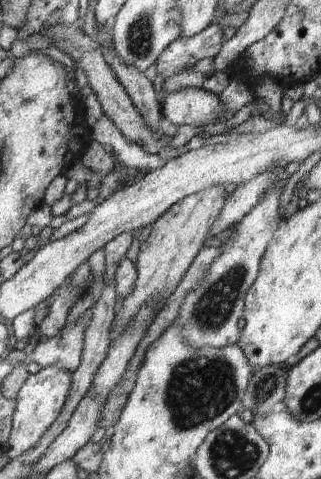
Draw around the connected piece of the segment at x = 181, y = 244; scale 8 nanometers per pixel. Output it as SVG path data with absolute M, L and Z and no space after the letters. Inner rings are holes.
M215 185L207 187L203 191L187 195L181 201L174 203L155 223L152 223L152 231L147 240L140 243L138 260L135 264L137 281L133 292L123 300L123 311L115 318L113 328L110 329L112 339L121 335L133 321L133 315L149 301L153 295L157 295L157 305L175 291L181 279L185 277L186 271L197 257L199 251L207 245L209 229L224 206L226 200L225 186Z

